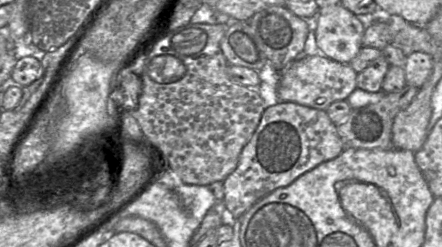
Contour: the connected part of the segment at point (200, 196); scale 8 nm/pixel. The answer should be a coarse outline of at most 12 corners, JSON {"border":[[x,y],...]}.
{"border":[[168,170],[158,181],[174,189],[197,220],[218,202],[207,185],[184,183]]}

